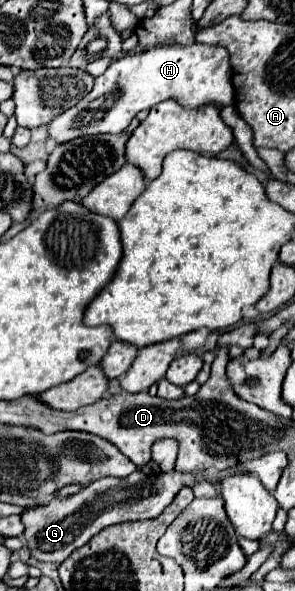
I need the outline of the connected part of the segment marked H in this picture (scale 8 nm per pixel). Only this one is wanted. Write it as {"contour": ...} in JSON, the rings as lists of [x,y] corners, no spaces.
{"contour":[[[200,43],[190,47],[156,45],[146,53],[120,57],[96,79],[94,89],[82,101],[46,125],[48,139],[54,139],[56,145],[62,145],[84,135],[122,133],[138,111],[150,109],[166,99],[174,99],[184,109],[194,109],[210,101],[232,105],[234,87],[228,51],[224,51],[224,47]]]}

